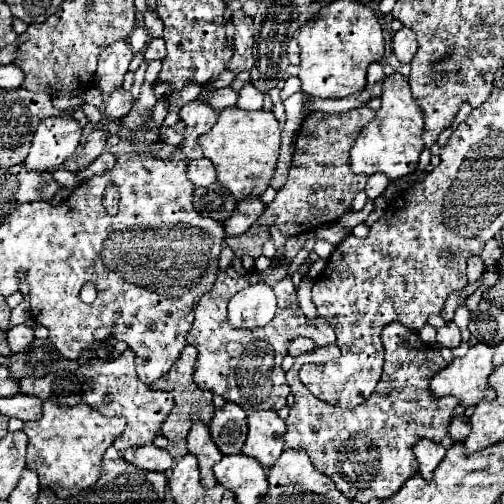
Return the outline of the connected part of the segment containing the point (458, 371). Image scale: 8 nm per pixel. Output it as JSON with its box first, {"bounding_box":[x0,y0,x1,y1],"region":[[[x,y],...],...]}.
{"bounding_box":[430,343,492,407],"region":[[[476,343],[470,347],[470,351],[464,357],[456,357],[450,365],[446,365],[438,375],[430,379],[430,393],[434,397],[444,397],[444,395],[454,395],[460,399],[460,405],[472,407],[480,403],[482,395],[488,393],[488,375],[492,373],[492,347],[484,343]]]}

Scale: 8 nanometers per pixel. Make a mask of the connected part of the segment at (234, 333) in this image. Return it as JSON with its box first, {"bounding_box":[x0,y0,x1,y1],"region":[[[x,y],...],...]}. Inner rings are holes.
{"bounding_box":[188,267,336,409],"region":[[[232,267],[218,273],[214,287],[202,295],[196,307],[196,319],[188,333],[188,343],[198,349],[198,361],[194,371],[194,383],[200,389],[210,389],[224,399],[238,403],[242,409],[282,409],[286,405],[286,397],[290,393],[290,385],[282,371],[282,359],[288,353],[288,343],[294,337],[310,337],[318,345],[330,345],[336,341],[334,329],[324,321],[318,319],[310,323],[298,307],[296,301],[296,287],[292,285],[290,277],[286,277],[286,267],[268,269],[268,271],[254,271],[252,275],[238,275]],[[265,283],[270,285],[278,299],[278,313],[266,325],[258,329],[234,329],[228,325],[226,305],[236,291],[254,285]]]}

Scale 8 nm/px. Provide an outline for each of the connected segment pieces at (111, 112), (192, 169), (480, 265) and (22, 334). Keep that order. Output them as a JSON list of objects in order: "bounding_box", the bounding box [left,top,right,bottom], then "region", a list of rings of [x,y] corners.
[{"bounding_box":[104,89,134,121],"region":[[[118,89],[114,91],[112,95],[108,95],[106,103],[104,103],[104,115],[110,119],[110,121],[116,121],[120,119],[122,115],[126,115],[126,111],[130,111],[132,103],[134,103],[132,95],[126,93],[124,89]]]},{"bounding_box":[188,157,216,187],"region":[[[206,157],[194,159],[188,163],[188,177],[196,187],[208,187],[216,181],[216,169],[214,163]]]},{"bounding_box":[466,257,484,284],"region":[[[470,257],[467,262],[466,275],[468,284],[474,284],[484,273],[484,261],[482,257]]]},{"bounding_box":[6,325,34,353],"region":[[[16,325],[12,327],[8,333],[6,333],[6,341],[8,341],[8,347],[18,353],[18,351],[24,351],[30,347],[34,339],[34,331],[28,327],[28,325]]]}]

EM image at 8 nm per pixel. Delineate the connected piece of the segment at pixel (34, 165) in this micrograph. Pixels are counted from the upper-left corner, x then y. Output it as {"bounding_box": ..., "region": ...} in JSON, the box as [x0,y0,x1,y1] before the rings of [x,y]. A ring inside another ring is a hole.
{"bounding_box":[22,117,82,171],"region":[[[46,117],[46,121],[40,121],[34,133],[30,153],[22,167],[32,171],[56,171],[76,153],[80,137],[82,129],[76,119]]]}

